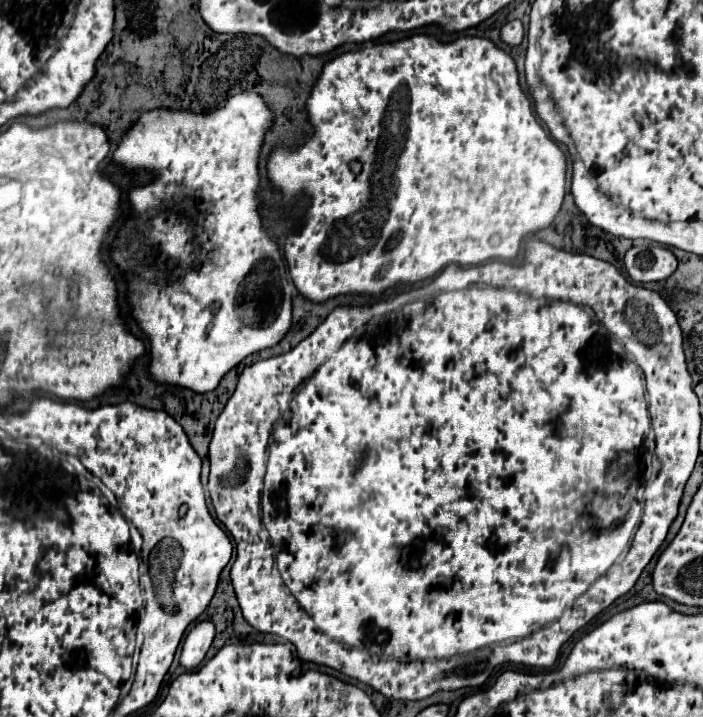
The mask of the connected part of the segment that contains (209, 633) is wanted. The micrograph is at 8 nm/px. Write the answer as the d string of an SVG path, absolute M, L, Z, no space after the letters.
M202 620L198 624L194 624L184 640L182 646L182 656L180 656L180 664L186 670L194 670L196 666L200 666L200 662L204 660L212 640L214 640L214 624L210 620Z

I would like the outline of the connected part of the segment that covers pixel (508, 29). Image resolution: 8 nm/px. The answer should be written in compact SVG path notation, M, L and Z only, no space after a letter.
M512 20L512 22L504 24L502 30L500 30L500 38L502 38L502 42L506 42L510 46L518 46L522 42L522 38L524 38L522 22L520 20Z

